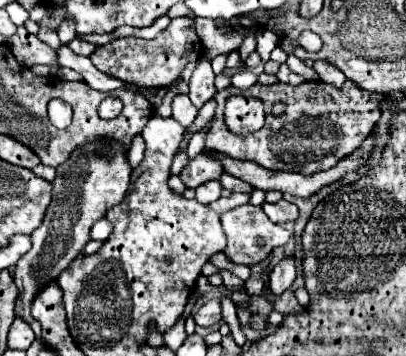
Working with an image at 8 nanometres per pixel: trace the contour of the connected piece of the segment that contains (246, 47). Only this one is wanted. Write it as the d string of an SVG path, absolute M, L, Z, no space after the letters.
M248 34L246 40L242 42L242 46L238 48L238 54L242 56L242 64L244 64L244 60L254 52L254 48L256 48L256 36L254 36L254 34Z

